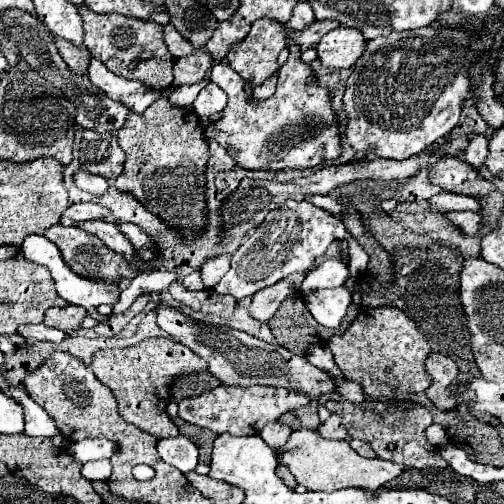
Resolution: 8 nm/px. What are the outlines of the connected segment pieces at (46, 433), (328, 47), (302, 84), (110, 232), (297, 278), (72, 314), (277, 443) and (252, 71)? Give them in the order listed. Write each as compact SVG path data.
M24 392L22 400L18 400L26 412L26 430L24 434L28 436L44 436L44 438L54 438L54 436L62 436L60 428L56 426L56 422L48 416L48 412L38 406L34 400L30 400L30 396Z
M340 26L328 32L316 46L318 58L328 68L350 68L356 64L360 54L364 54L364 44L368 40L354 28Z
M288 48L290 58L282 66L276 92L266 100L248 98L244 80L224 62L216 64L210 80L228 94L224 114L204 130L208 140L216 140L228 154L248 170L306 170L342 154L340 118L332 108L330 90L318 84L310 64L300 60L300 48Z
M92 220L92 222L80 222L80 228L86 230L88 234L98 236L108 248L112 248L114 252L126 256L128 264L136 270L136 256L134 256L134 248L130 244L130 240L122 234L122 230L116 224L104 222L104 220Z
M292 274L280 282L276 282L274 286L268 286L260 292L256 292L252 296L252 306L250 306L250 314L260 320L260 322L268 322L276 310L280 308L280 304L294 292L300 290L302 280L306 278L306 274Z
M64 306L64 308L48 308L46 310L46 318L44 324L64 330L68 336L76 334L78 326L82 324L82 320L86 318L84 308L80 306Z
M272 422L272 424L266 424L262 430L260 430L260 436L264 438L264 442L270 446L270 448L280 448L286 444L288 436L290 436L290 428L280 424L280 422Z
M268 18L256 20L250 34L228 52L228 64L254 86L262 84L276 70L276 58L286 48L286 30Z

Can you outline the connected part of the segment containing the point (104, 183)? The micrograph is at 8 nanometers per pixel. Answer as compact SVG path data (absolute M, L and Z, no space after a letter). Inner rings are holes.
M78 170L74 174L74 184L94 196L102 196L106 190L108 190L108 180L104 180L102 176L96 176L96 174L90 174L90 172L84 172L84 170Z

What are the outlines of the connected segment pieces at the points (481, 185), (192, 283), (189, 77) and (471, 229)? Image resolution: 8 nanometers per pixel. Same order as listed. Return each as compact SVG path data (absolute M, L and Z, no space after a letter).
M444 156L430 166L430 182L446 192L466 194L466 196L486 196L492 192L494 184L484 180L476 168L466 164L462 158Z
M196 270L196 272L192 272L192 274L188 274L188 276L182 280L182 284L184 284L188 290L204 290L202 276L200 276L200 272L198 272L198 270Z
M204 48L194 50L190 56L178 58L174 64L174 84L176 86L194 84L205 78L210 66L212 66L212 56L208 56Z
M448 212L446 216L450 222L460 226L466 236L474 236L480 228L480 214L476 212Z

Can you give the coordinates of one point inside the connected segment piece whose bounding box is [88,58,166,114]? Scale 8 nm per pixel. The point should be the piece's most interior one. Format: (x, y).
(135, 95)

